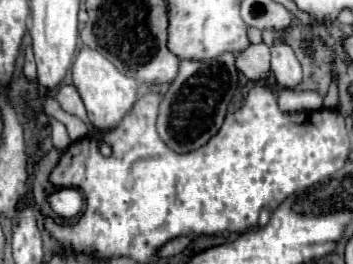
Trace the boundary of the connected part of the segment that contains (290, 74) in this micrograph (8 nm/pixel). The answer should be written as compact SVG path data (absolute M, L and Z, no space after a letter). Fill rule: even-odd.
M279 39L271 47L271 69L273 69L275 79L281 87L293 89L303 81L301 63L297 61L293 49Z

